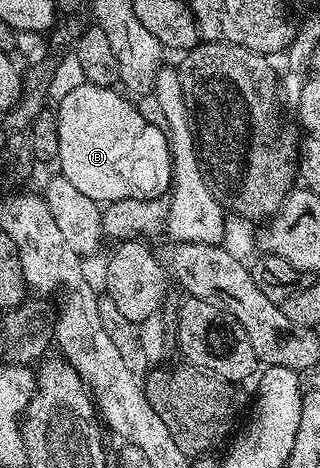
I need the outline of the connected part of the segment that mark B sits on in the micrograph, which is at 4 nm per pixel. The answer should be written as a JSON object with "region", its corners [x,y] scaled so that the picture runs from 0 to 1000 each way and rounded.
{"region":[[[259,177],[178,222],[181,295],[191,306],[178,350],[191,355],[188,370],[253,415],[275,417],[306,436],[519,417],[534,395],[531,301],[519,280],[491,271],[459,248],[456,254],[406,212],[397,216],[366,199],[363,190]]]}

